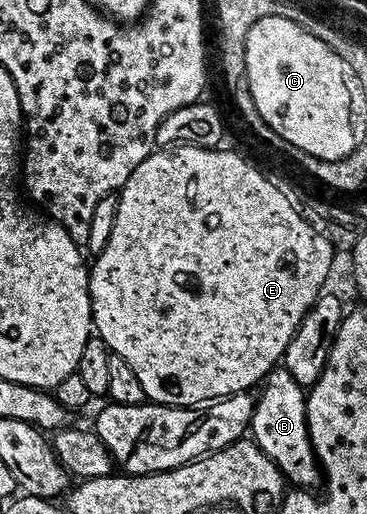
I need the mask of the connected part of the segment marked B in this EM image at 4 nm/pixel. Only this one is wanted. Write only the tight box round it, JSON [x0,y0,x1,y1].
[249,366,319,489]

